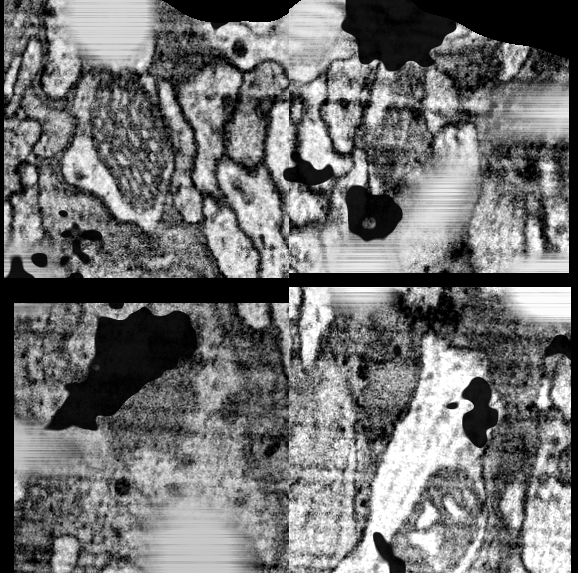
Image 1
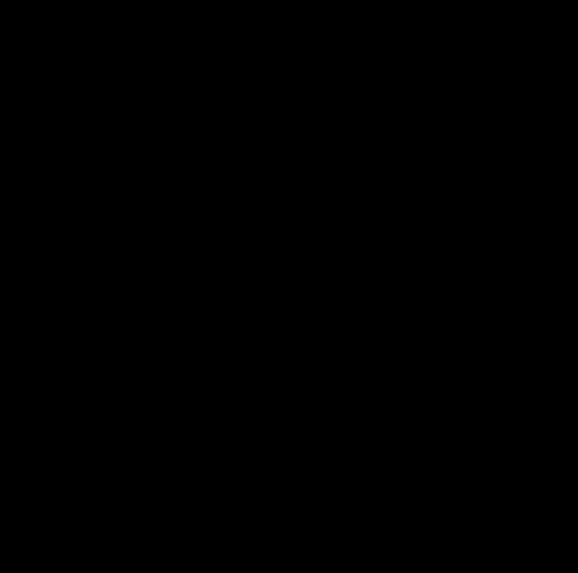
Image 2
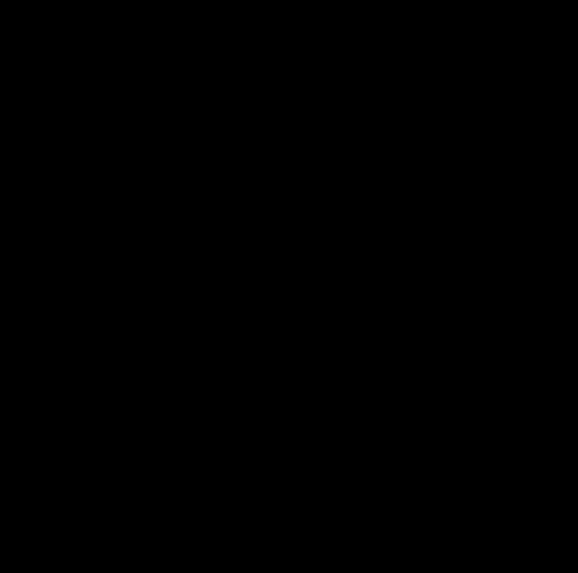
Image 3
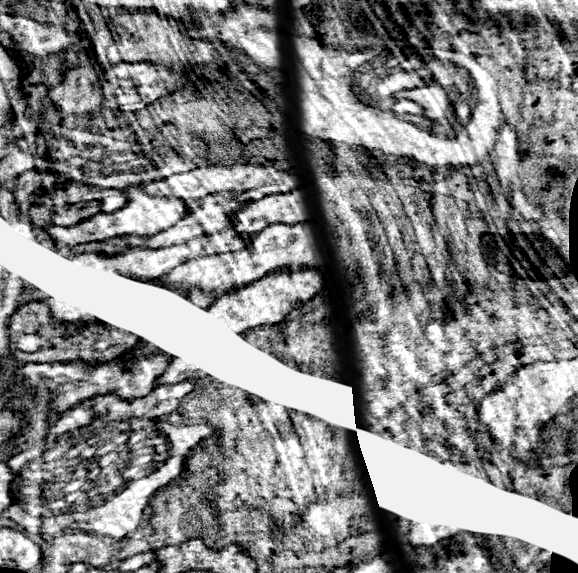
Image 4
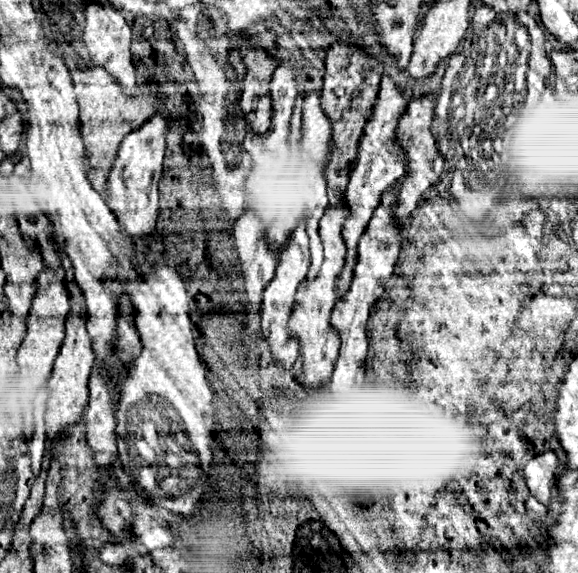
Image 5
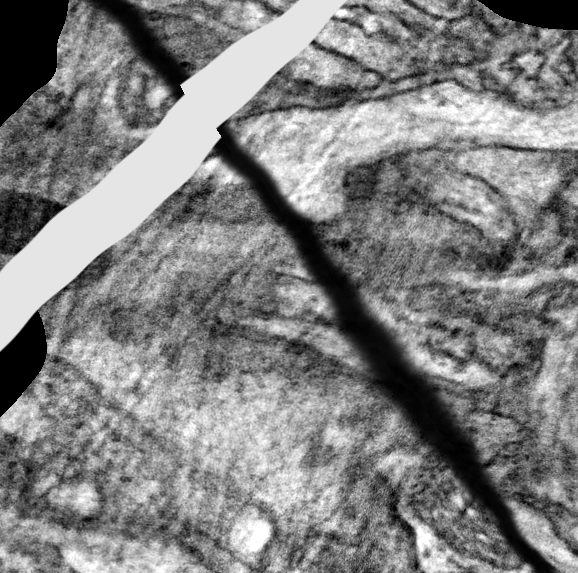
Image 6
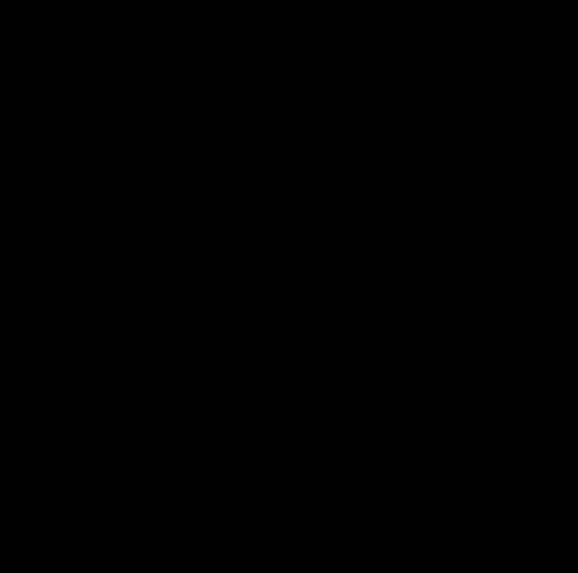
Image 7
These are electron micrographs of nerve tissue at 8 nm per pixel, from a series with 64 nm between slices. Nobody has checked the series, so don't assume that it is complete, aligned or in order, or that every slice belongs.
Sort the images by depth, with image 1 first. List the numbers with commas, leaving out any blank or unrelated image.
1, 4, 6, 5

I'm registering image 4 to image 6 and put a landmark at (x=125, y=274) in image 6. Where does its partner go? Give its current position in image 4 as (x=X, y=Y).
(x=464, y=255)

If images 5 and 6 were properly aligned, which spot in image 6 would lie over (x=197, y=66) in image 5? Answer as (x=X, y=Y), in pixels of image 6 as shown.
(x=530, y=275)

